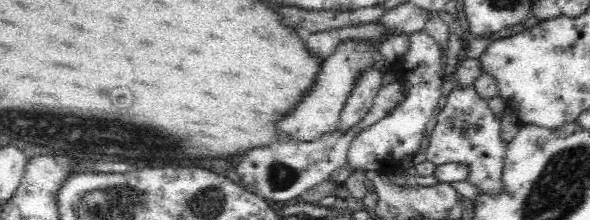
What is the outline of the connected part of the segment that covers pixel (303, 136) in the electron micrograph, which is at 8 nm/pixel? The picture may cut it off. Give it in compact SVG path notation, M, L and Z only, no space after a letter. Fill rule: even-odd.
M353 40L341 43L335 49L334 55L323 62L315 87L300 99L297 109L291 115L287 115L283 121L279 121L279 131L282 135L290 135L293 140L313 141L320 135L337 129L337 122L345 105L345 99L349 97L349 91L354 87L360 72L376 62L379 64L379 68L384 69L384 72L393 68L382 58L380 51L370 45Z

